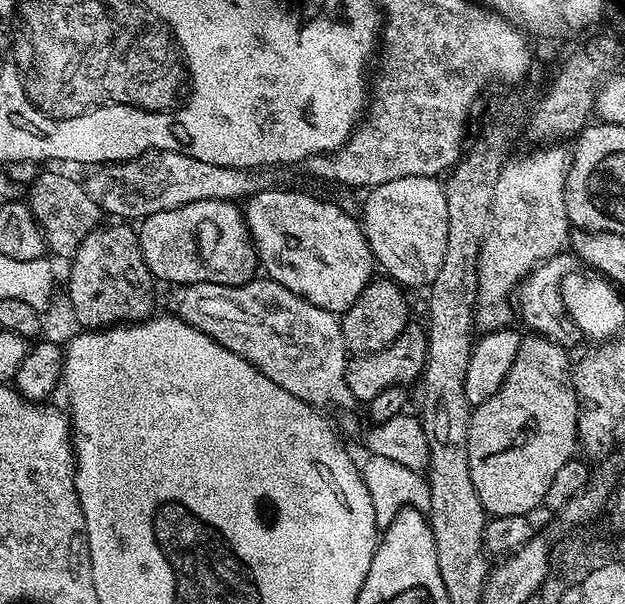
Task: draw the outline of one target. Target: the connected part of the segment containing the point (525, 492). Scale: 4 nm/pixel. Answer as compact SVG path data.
M535 334L525 335L520 341L514 366L510 366L510 374L504 379L498 394L471 409L472 417L468 423L470 478L489 517L534 513L536 507L545 503L558 470L577 455L580 402L570 375L570 360L568 364L568 356L560 348L563 347L555 340Z

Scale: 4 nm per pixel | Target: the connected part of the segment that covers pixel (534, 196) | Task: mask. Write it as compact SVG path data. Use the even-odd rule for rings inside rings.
M544 146L532 150L529 156L520 156L505 163L500 172L498 182L494 186L492 199L492 217L490 230L486 234L486 242L482 244L478 258L478 294L476 295L476 315L474 324L477 329L484 328L485 333L495 332L513 323L514 308L508 305L508 299L513 299L514 293L523 284L524 279L540 267L551 256L561 255L560 248L569 243L570 225L566 214L566 194L564 179L568 177L568 167L572 164L571 151L564 146Z

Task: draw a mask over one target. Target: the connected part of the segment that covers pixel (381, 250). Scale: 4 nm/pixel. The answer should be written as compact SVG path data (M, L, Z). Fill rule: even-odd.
M411 176L380 184L365 195L362 227L372 257L401 287L429 287L445 262L449 210L445 187L438 183L435 177Z

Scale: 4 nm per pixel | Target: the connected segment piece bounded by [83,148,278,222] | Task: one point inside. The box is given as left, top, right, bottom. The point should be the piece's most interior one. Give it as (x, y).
(160, 180)

